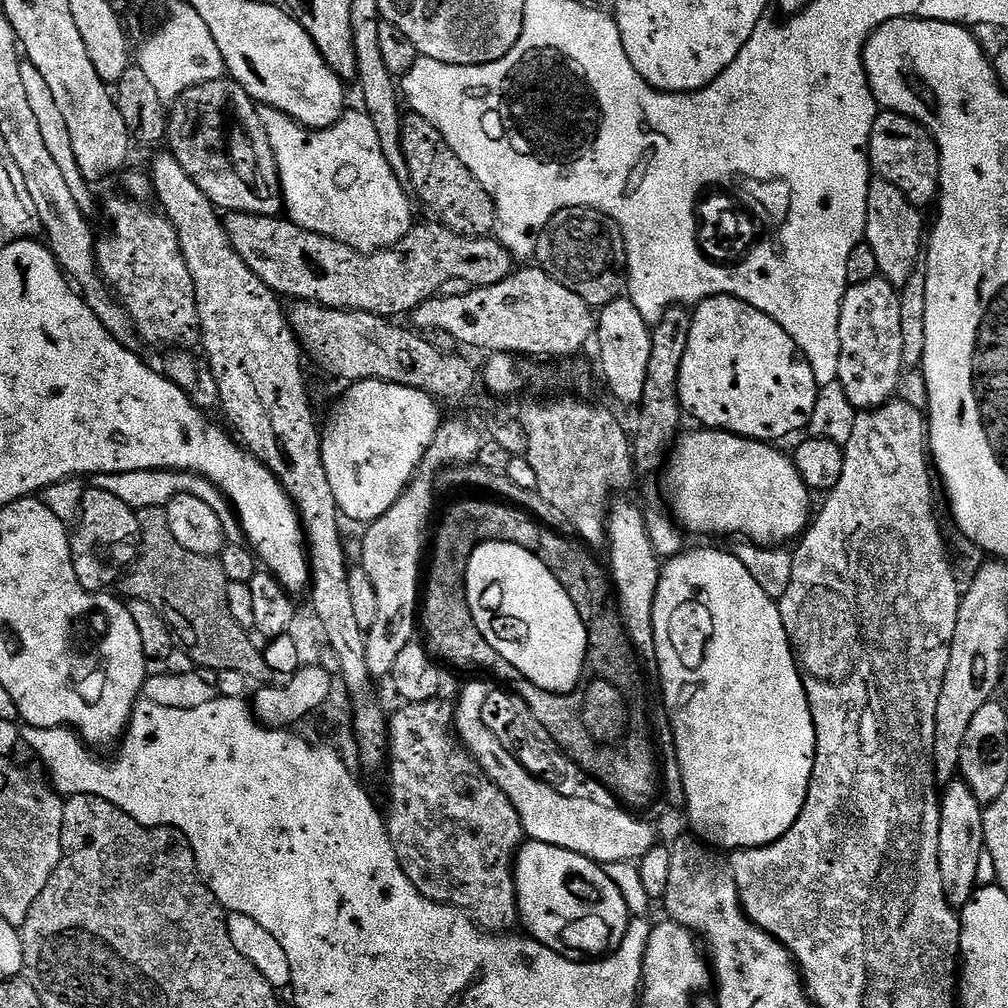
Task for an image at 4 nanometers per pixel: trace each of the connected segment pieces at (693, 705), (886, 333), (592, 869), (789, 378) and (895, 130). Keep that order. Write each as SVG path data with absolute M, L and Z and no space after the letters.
M691 548L671 557L661 567L652 614L656 647L654 667L660 671L658 687L663 697L663 708L668 712L673 746L676 748L677 762L681 768L682 782L685 784L686 813L688 812L688 820L692 823L691 831L713 849L765 848L775 840L782 839L792 829L794 822L798 822L798 814L802 814L814 770L816 727L810 714L808 695L800 677L800 669L797 668L796 658L792 655L786 626L782 626L779 603L768 596L766 590L762 590L762 586L758 586L754 574L750 574L750 570L746 570L746 566L742 566L742 562L731 551L723 552L720 548Z
M877 278L870 282L853 284L844 294L838 322L838 383L857 410L881 408L897 395L900 373L905 371L902 362L902 318L900 317L900 294L888 280Z
M528 840L520 845L514 861L516 879L516 910L522 924L528 927L527 935L561 954L579 954L584 958L603 958L622 942L628 929L630 915L618 886L604 873L596 861L546 842Z
M708 296L695 305L691 318L690 342L686 342L686 354L682 354L678 394L681 409L700 423L697 425L765 442L780 442L776 440L807 429L818 391L814 370L774 318L733 296Z
M887 110L876 117L868 139L866 155L870 168L879 179L890 182L917 208L927 209L928 203L937 199L940 191L940 155L932 136L922 125L908 116Z

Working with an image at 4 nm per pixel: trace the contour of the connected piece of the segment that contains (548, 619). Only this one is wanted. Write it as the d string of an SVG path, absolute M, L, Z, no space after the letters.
M485 540L472 550L465 575L474 600L472 612L477 612L489 642L512 660L515 672L521 672L525 680L543 692L573 692L580 656L584 656L584 628L580 628L568 596L556 588L556 580L536 564L536 558L528 556L531 547Z

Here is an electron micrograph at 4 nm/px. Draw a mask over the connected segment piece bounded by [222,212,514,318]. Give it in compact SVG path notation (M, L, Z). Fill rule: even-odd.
M229 212L223 217L225 234L242 261L280 298L293 296L293 301L309 300L324 308L337 308L346 312L365 312L385 318L415 312L427 300L440 293L442 286L454 278L470 282L473 288L485 288L502 282L514 271L510 253L495 238L472 239L452 233L437 222L413 223L412 229L394 245L380 252L358 252L337 240L306 232L287 218L254 216L245 212Z

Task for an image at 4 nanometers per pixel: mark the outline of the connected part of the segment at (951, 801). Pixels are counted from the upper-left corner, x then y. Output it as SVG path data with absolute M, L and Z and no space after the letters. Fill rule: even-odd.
M956 778L943 789L940 802L940 833L938 834L938 862L942 876L942 890L951 908L963 910L978 887L980 860L985 859L984 814L982 805L974 798L963 780Z

